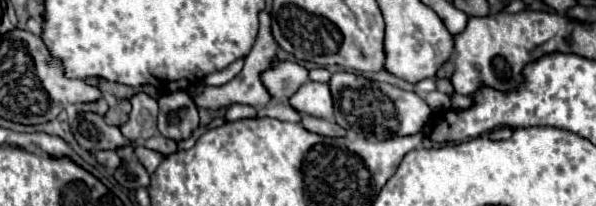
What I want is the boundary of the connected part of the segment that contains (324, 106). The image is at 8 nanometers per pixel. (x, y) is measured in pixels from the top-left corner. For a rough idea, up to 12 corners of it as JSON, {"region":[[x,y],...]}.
{"region":[[306,82],[290,104],[324,120],[334,118],[330,88]]}

